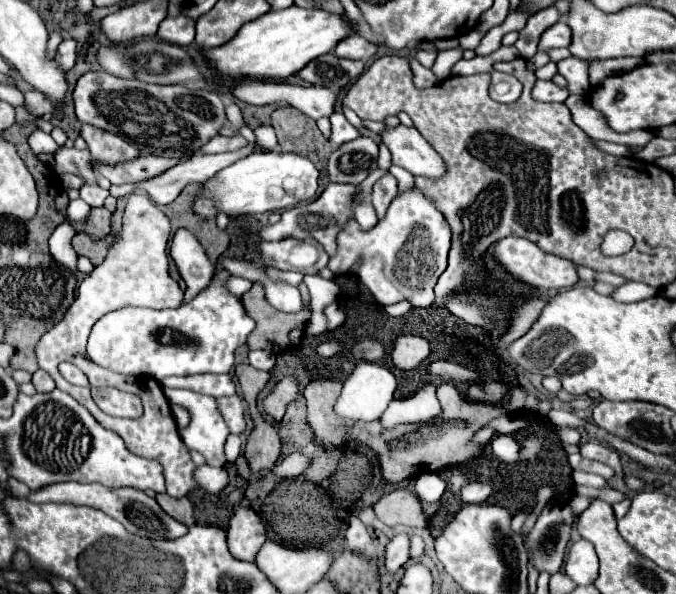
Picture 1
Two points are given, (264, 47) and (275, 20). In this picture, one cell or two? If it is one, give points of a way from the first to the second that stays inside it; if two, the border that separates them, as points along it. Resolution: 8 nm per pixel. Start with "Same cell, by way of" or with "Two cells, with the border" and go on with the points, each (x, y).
Same cell, by way of (276, 34)

